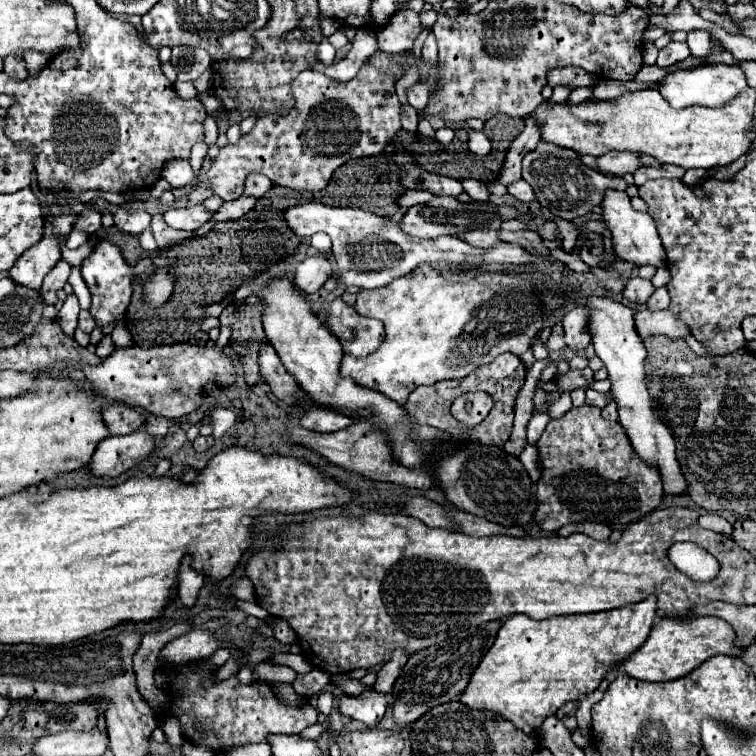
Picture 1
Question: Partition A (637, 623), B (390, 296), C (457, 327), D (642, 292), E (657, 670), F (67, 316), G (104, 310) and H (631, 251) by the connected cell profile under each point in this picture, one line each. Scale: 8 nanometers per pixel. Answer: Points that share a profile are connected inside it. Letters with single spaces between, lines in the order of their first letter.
A
B C
D
E
F
G
H

